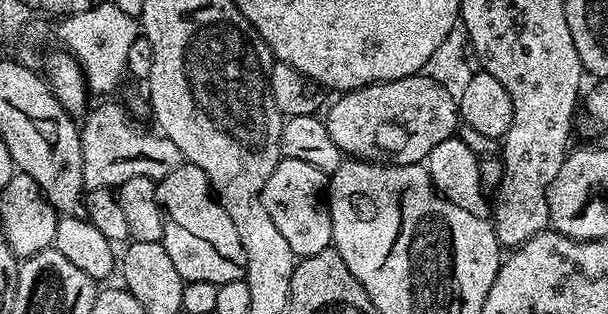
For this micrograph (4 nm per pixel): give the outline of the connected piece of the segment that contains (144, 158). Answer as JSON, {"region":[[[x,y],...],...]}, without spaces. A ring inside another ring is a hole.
{"region":[[[100,104],[83,117],[80,128],[82,142],[82,178],[85,189],[119,189],[121,184],[130,182],[130,178],[148,176],[159,182],[182,163],[178,146],[170,138],[155,131],[143,132],[132,121],[132,116],[120,104]]]}

